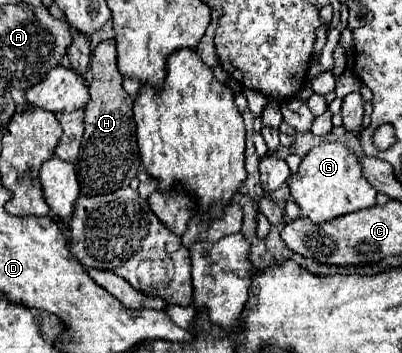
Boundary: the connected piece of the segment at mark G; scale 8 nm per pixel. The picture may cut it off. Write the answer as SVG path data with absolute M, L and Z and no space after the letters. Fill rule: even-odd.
M338 142L314 146L300 162L298 172L288 182L292 200L300 206L302 214L314 224L330 222L346 212L372 208L376 204L376 190L362 174L358 158Z

